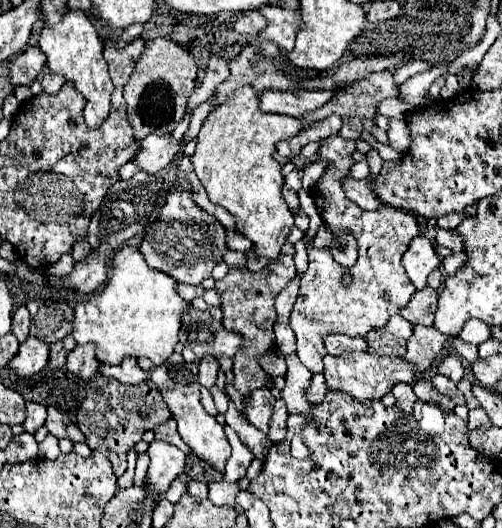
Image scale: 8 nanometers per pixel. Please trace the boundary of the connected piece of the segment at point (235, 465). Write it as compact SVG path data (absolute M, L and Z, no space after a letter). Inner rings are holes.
M224 426L224 430L226 430L226 438L228 438L230 446L232 446L232 456L228 458L224 478L226 480L240 480L240 478L246 476L246 468L252 464L254 454L230 426Z

